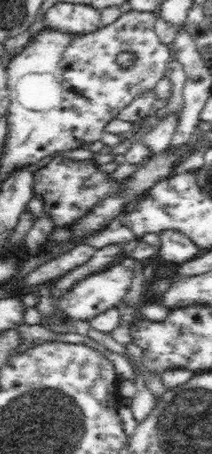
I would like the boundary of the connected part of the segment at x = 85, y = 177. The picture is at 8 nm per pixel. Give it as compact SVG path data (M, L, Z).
M55 155L45 167L34 169L33 192L43 197L44 212L51 216L56 228L79 222L101 200L123 192L127 179L116 182L111 179L109 173L101 171L99 166L102 160L96 159L96 161L96 163L89 159L75 161Z

